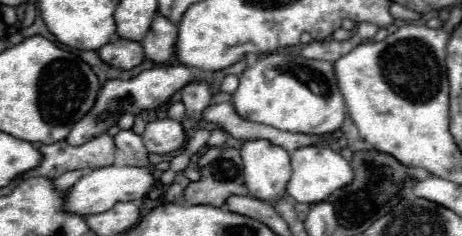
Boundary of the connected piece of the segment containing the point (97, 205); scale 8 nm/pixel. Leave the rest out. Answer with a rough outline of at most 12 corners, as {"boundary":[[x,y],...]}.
{"boundary":[[95,168],[65,194],[63,212],[101,214],[141,202],[147,168]]}

